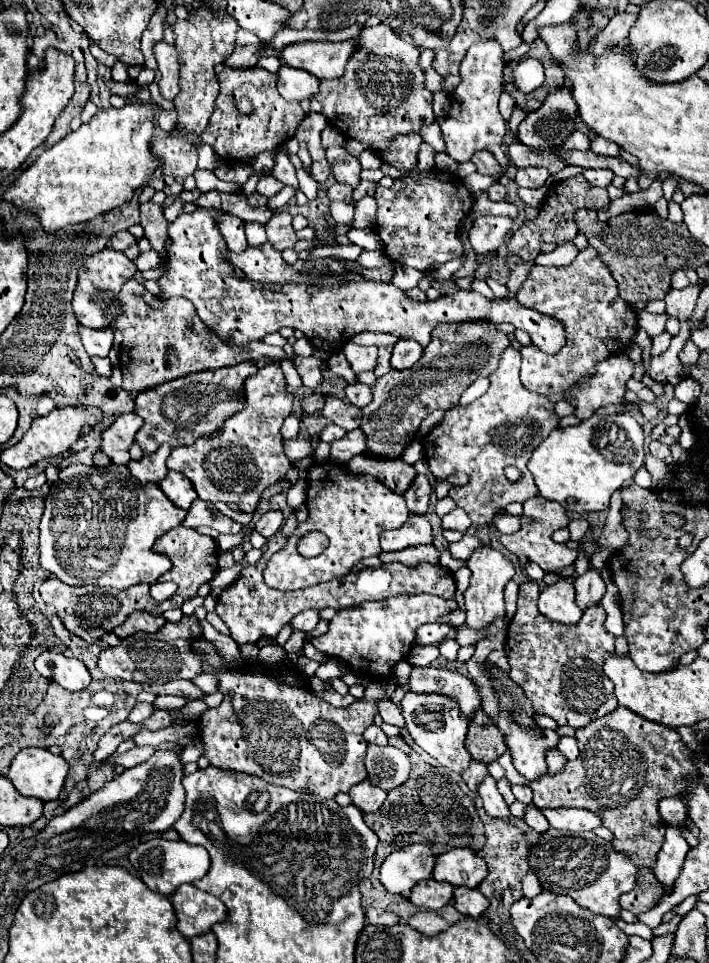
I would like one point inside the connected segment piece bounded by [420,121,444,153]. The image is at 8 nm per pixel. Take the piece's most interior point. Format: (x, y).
(431, 133)

